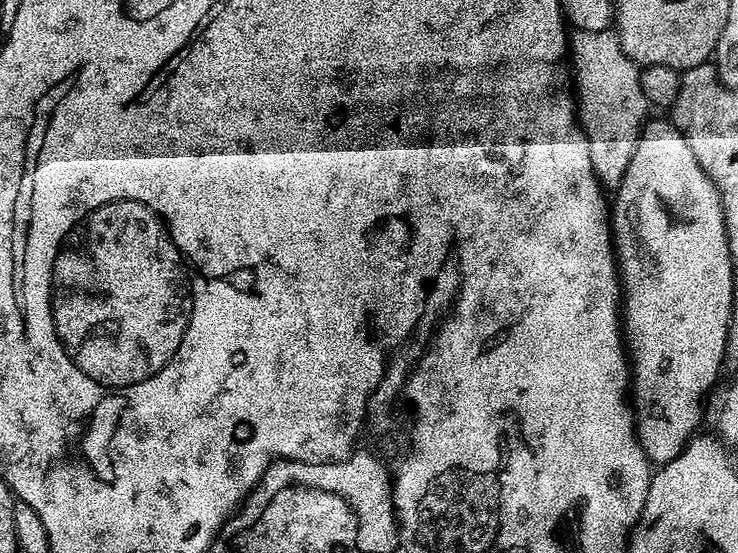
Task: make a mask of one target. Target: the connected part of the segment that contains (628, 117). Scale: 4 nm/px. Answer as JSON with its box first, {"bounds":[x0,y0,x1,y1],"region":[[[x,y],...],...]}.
{"bounds":[570,30,650,190],"region":[[[582,30],[573,31],[570,36],[570,72],[574,77],[574,99],[578,105],[578,119],[581,128],[588,135],[596,177],[605,189],[615,190],[620,187],[622,178],[626,178],[626,166],[630,166],[630,158],[634,158],[634,150],[646,124],[644,115],[650,112],[646,94],[642,94],[640,68],[622,50],[620,37],[615,31]]]}

